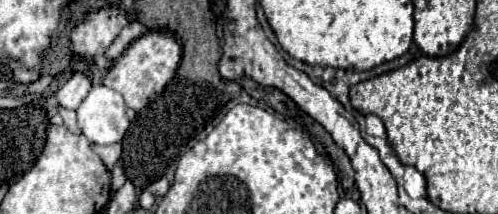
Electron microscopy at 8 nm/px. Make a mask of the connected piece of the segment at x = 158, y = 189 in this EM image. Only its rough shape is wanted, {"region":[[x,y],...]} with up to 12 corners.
{"region":[[165,177],[149,183],[145,189],[155,197],[161,197],[169,189]]}

